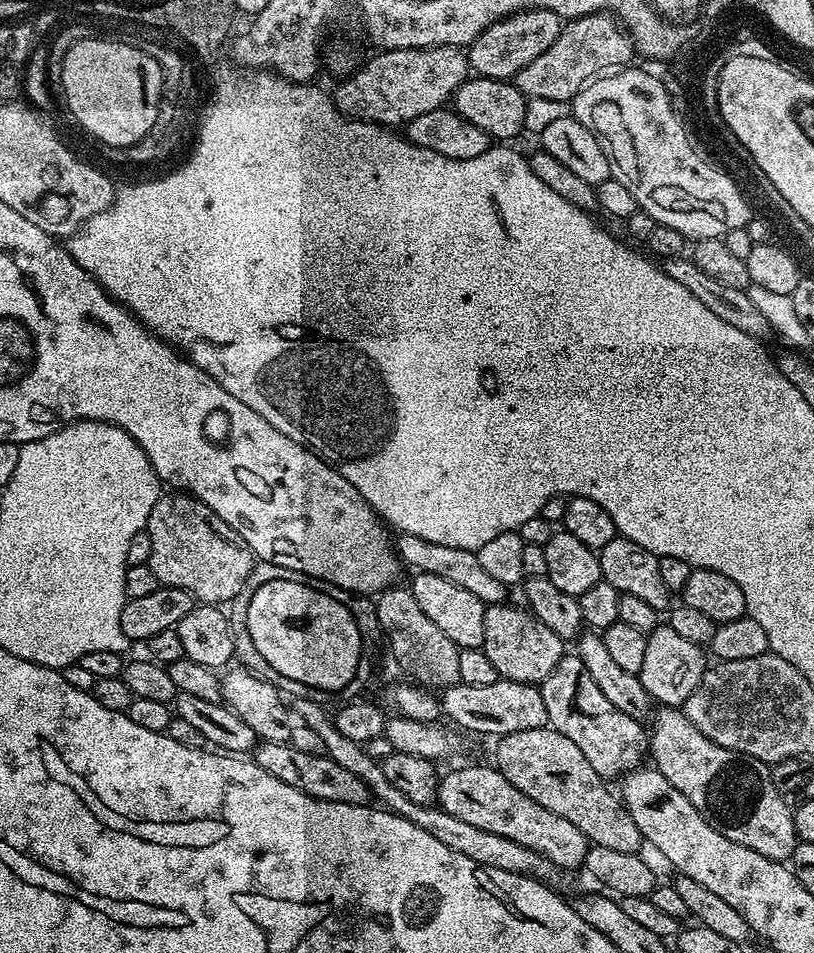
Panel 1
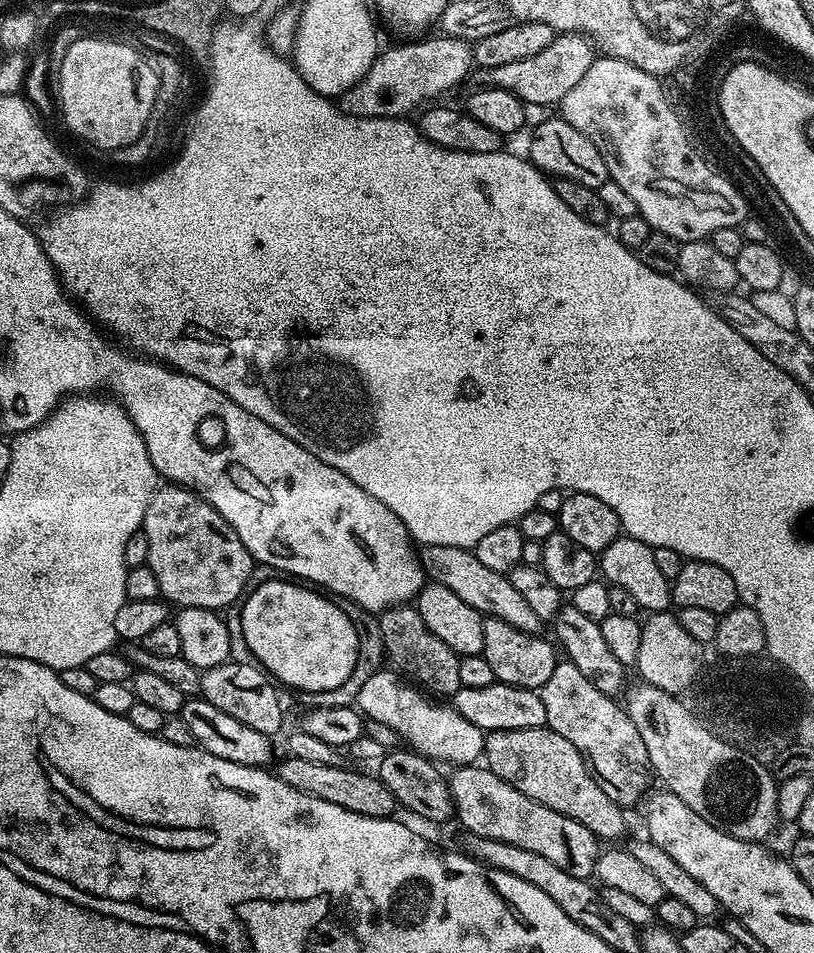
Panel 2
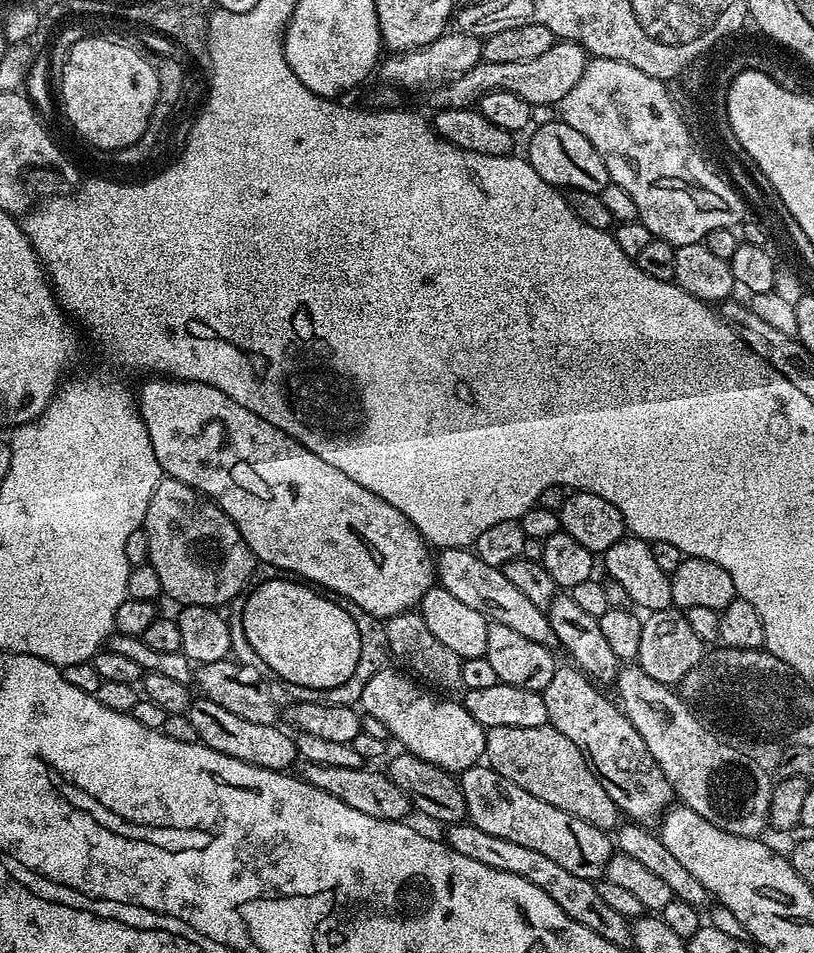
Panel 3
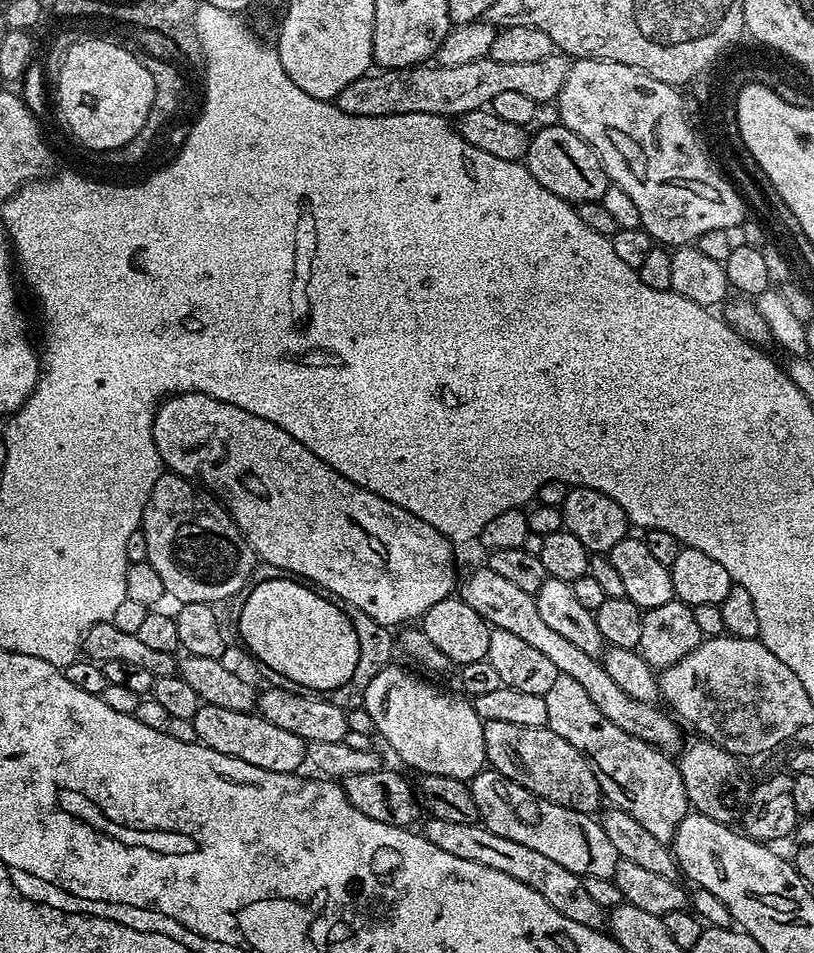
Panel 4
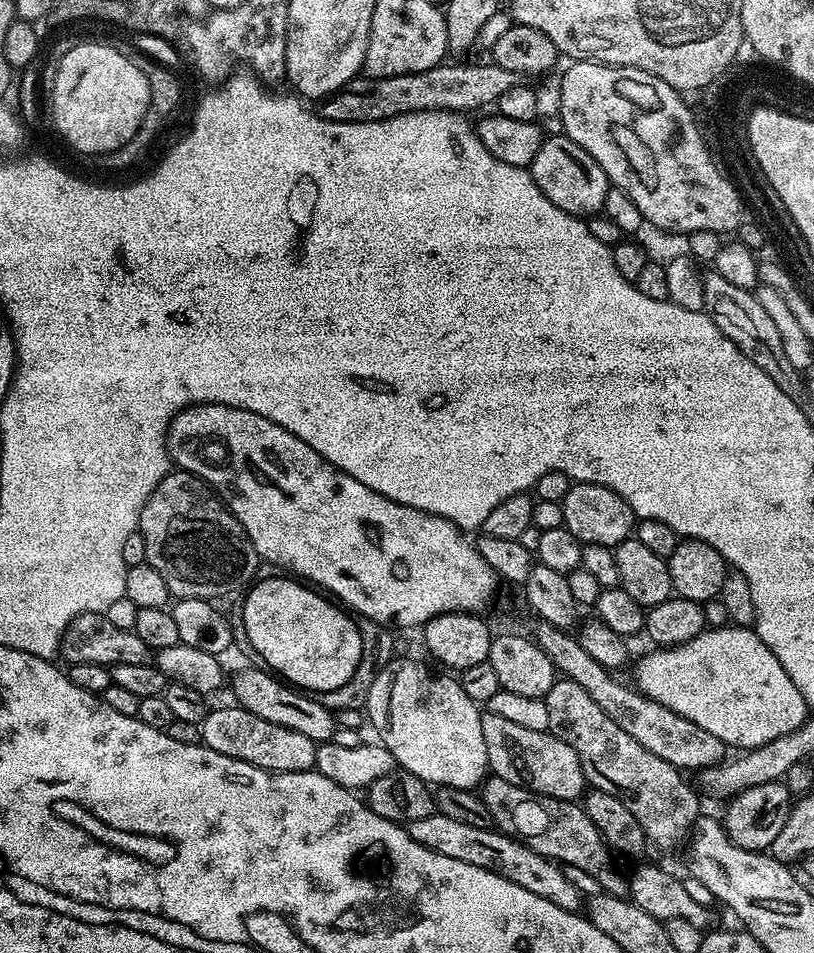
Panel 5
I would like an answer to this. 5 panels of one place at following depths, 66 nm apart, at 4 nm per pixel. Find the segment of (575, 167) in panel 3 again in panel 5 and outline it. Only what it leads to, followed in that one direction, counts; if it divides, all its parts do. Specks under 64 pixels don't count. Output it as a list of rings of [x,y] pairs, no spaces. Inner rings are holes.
[[[549,135],[534,154],[534,162],[530,165],[530,171],[538,190],[554,202],[562,210],[566,210],[572,216],[587,218],[593,214],[599,213],[606,202],[606,194],[610,187],[610,181],[607,174],[578,146],[578,142],[571,140],[566,135]]]

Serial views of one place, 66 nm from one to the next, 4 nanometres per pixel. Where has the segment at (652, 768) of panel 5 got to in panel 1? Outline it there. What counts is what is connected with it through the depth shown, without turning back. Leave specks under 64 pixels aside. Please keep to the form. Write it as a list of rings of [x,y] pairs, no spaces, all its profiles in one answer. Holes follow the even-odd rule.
[[[564,655],[539,689],[542,702],[546,702],[549,725],[558,734],[566,734],[566,738],[586,754],[586,762],[590,762],[600,776],[623,778],[645,763],[650,752],[645,725],[630,718],[630,714],[622,714],[618,706],[607,700],[606,694],[598,690],[594,678],[590,678],[590,670],[582,666],[580,656]]]

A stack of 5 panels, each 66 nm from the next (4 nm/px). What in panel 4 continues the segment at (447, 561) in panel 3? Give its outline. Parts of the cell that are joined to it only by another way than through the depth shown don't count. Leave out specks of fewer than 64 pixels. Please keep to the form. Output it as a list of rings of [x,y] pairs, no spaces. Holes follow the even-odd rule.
[[[480,566],[480,568],[474,569],[465,580],[463,577],[459,581],[458,596],[459,599],[466,602],[466,606],[478,610],[478,614],[482,614],[482,618],[492,628],[510,630],[510,634],[523,638],[529,646],[534,646],[534,650],[538,650],[546,658],[550,658],[550,662],[554,662],[560,675],[574,678],[574,682],[578,682],[578,686],[582,686],[582,690],[586,690],[586,694],[590,694],[590,702],[594,702],[594,706],[598,706],[598,710],[602,710],[602,714],[606,714],[606,718],[610,718],[610,722],[614,722],[614,726],[618,726],[620,730],[626,730],[626,734],[634,734],[634,738],[642,738],[647,744],[653,744],[661,750],[673,750],[672,748],[676,750],[681,747],[681,725],[663,707],[657,706],[655,703],[636,701],[626,694],[626,691],[622,690],[606,674],[606,670],[597,657],[585,654],[582,650],[578,650],[578,646],[566,642],[566,638],[562,638],[562,634],[555,632],[539,616],[533,593],[512,585],[506,578],[494,574],[494,570],[490,570],[487,566]]]

